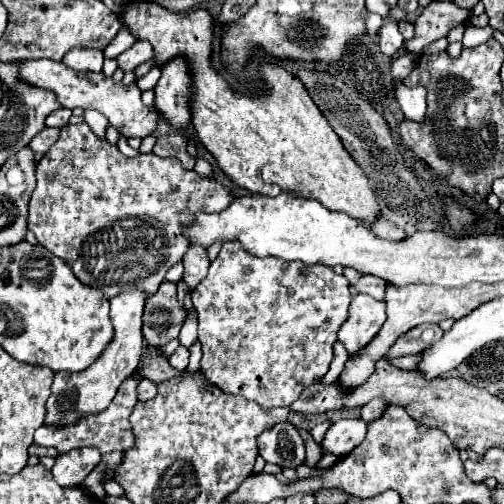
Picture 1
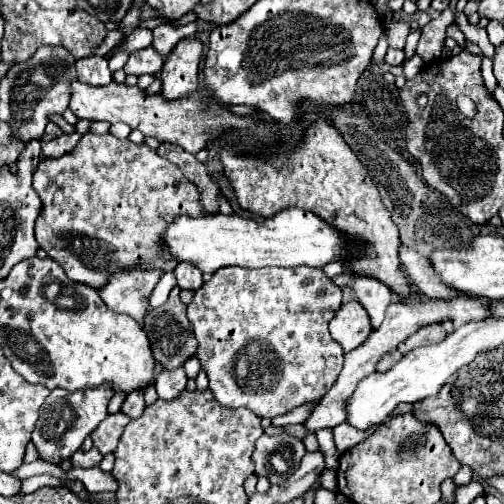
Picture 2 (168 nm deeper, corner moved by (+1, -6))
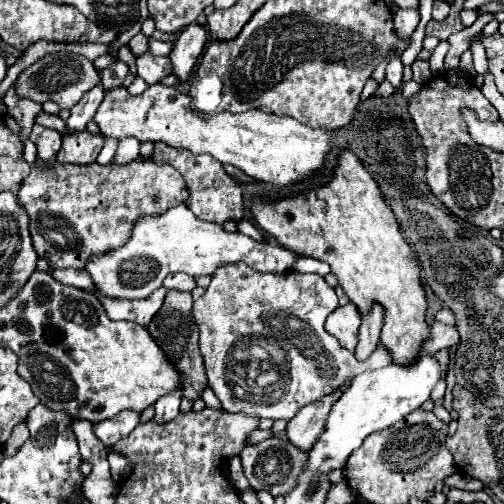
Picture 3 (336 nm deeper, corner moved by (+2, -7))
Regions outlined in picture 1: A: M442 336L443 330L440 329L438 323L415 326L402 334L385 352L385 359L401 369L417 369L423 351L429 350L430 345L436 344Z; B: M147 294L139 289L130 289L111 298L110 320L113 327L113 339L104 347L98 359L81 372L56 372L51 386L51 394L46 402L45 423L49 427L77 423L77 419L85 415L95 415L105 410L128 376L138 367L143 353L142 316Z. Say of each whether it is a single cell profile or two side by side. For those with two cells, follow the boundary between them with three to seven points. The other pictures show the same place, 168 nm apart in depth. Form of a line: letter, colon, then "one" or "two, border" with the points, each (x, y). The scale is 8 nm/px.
A: two, border (421, 354), (403, 355), (391, 361)
B: one

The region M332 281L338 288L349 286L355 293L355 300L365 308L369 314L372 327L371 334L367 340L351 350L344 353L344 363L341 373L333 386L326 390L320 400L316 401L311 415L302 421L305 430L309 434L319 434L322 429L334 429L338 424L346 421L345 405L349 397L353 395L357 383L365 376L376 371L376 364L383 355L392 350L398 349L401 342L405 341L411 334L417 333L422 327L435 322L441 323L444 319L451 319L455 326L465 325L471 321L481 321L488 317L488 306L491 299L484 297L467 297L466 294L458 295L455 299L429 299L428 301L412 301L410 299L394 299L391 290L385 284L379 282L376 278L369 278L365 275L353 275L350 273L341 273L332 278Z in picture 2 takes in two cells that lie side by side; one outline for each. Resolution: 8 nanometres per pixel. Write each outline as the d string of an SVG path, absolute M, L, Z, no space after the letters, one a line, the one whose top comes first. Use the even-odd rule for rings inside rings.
M341 273L334 276L332 281L338 288L349 286L355 293L355 300L359 301L359 304L369 314L372 331L378 330L378 327L383 323L389 304L394 299L391 290L378 279L369 278L365 275Z
M466 294L458 295L455 299L429 299L428 301L412 301L410 299L393 299L385 312L385 318L378 330L371 331L367 340L351 350L344 353L344 363L341 373L333 386L326 390L320 400L316 401L315 407L311 411L311 415L302 421L305 430L309 434L319 434L322 429L334 429L338 424L346 421L345 405L349 397L353 395L357 383L365 376L376 371L376 364L383 355L388 354L392 350L398 349L401 342L405 341L411 334L417 333L422 327L435 322L441 323L444 319L451 319L455 326L465 325L471 321L481 321L488 317L488 306L491 299L484 297L467 297Z

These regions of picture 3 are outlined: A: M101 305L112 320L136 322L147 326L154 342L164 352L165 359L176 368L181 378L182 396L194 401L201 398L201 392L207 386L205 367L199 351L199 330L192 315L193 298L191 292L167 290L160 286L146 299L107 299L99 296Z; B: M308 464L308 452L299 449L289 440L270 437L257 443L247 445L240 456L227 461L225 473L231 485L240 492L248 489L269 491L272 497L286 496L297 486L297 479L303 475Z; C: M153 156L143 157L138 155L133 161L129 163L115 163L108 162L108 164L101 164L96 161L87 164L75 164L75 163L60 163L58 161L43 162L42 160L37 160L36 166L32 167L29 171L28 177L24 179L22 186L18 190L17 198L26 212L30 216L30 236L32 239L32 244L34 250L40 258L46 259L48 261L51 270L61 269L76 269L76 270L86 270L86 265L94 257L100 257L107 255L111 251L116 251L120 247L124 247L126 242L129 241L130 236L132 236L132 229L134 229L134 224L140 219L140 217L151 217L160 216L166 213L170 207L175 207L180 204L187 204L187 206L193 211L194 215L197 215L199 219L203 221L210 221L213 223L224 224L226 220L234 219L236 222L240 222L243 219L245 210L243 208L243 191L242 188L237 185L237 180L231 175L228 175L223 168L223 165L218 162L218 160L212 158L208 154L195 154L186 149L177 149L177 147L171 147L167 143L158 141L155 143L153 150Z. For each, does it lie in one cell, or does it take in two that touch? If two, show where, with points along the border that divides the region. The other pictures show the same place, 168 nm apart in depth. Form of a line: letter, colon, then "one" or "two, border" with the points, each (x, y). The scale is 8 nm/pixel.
A: two, border (167, 290), (161, 306), (146, 325)
B: two, border (239, 456), (243, 474), (252, 488)
C: two, border (152, 156), (157, 160), (170, 164), (183, 178), (189, 190), (187, 204)

